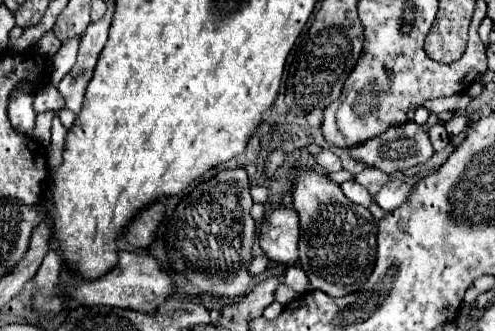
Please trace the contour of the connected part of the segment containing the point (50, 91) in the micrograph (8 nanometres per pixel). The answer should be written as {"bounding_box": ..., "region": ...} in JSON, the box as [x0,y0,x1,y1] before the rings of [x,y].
{"bounding_box":[33,84,65,114],"region":[[[47,84],[43,88],[39,88],[35,92],[35,102],[33,102],[33,110],[39,114],[39,112],[47,112],[47,110],[53,110],[53,112],[59,112],[61,108],[65,106],[65,100],[61,100],[61,94],[57,92],[55,86]]]}

